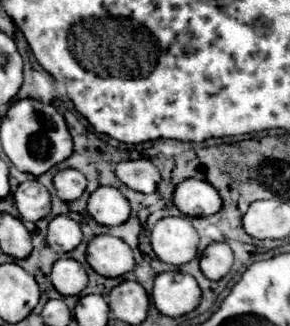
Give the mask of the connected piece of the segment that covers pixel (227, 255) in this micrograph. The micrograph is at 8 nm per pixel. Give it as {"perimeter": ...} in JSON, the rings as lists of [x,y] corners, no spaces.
{"perimeter":[[[211,243],[201,253],[201,271],[207,279],[219,281],[229,273],[233,265],[233,251],[227,243]]]}

